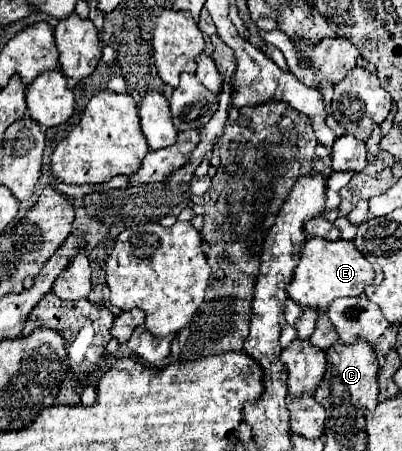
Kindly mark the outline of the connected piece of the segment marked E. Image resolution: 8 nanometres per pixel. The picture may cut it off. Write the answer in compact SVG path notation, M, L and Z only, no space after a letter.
M309 238L305 250L301 250L301 264L293 272L293 282L287 288L287 294L301 308L327 310L333 300L341 296L359 296L367 284L381 282L381 270L367 262L353 242L337 240L327 242L323 238Z

